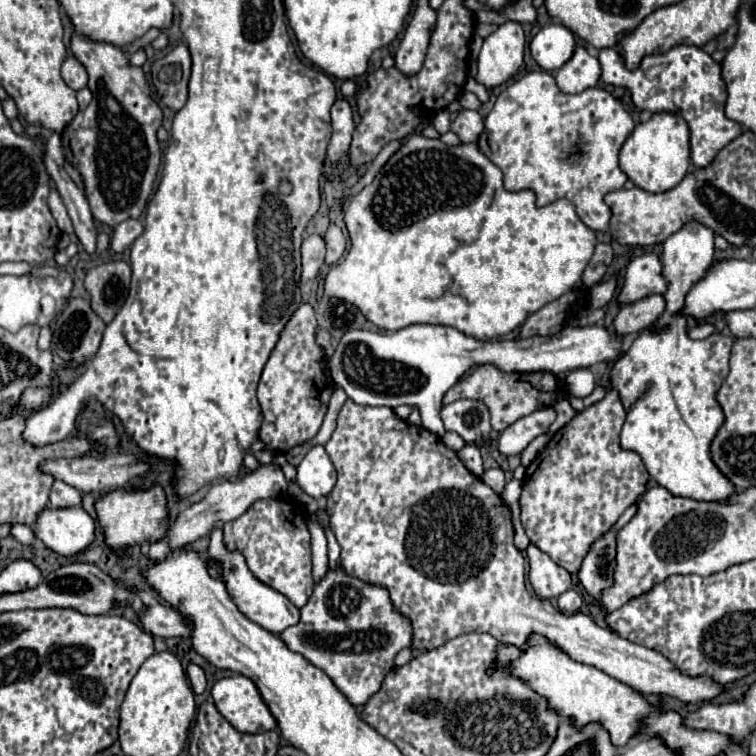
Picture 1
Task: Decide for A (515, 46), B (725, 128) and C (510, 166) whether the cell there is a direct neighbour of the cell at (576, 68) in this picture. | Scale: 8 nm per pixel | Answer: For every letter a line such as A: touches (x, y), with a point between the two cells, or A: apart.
A: apart
B: touches (600, 67)
C: touches (570, 93)

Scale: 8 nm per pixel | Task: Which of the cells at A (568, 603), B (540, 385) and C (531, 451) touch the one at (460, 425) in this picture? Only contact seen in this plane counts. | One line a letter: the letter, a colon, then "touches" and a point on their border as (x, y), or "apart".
A: apart
B: touches (480, 401)
C: apart

